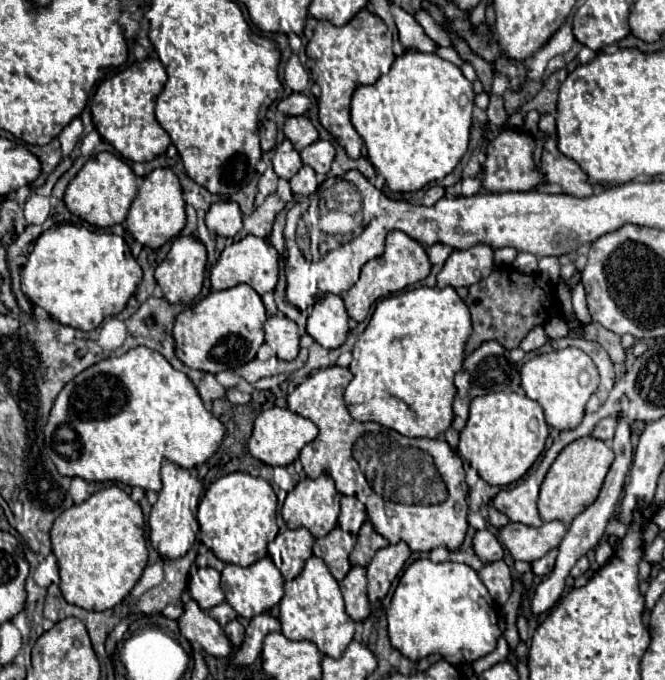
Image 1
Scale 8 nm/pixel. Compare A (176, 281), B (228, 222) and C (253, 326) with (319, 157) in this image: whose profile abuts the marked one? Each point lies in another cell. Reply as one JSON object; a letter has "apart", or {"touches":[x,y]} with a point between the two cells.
{"A":"apart","B":"apart","C":"apart"}

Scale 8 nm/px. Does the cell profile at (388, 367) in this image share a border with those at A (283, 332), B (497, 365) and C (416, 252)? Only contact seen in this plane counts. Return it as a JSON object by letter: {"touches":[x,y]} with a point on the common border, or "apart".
{"A":"apart","B":{"touches":[455,387]},"C":{"touches":[391,294]}}

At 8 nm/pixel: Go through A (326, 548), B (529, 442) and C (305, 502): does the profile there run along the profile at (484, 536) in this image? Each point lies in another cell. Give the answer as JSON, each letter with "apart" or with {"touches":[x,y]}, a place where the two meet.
{"A":"apart","B":"apart","C":"apart"}

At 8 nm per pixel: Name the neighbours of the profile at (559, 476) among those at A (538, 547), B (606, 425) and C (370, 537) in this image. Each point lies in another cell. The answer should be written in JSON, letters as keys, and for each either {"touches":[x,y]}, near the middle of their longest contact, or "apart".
{"A":{"touches":[559,520]},"B":{"touches":[600,439]},"C":"apart"}

